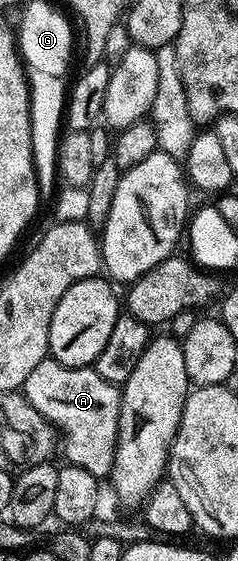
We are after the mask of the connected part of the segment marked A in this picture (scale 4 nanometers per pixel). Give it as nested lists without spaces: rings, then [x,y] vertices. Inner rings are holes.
[[[49,356],[26,376],[22,387],[24,399],[34,408],[43,418],[52,423],[57,431],[62,435],[62,454],[64,454],[71,465],[78,468],[86,468],[96,479],[104,480],[112,473],[112,461],[116,455],[116,433],[118,432],[118,420],[120,419],[120,390],[113,383],[102,380],[102,376],[95,368],[87,366],[63,366],[55,358]]]

